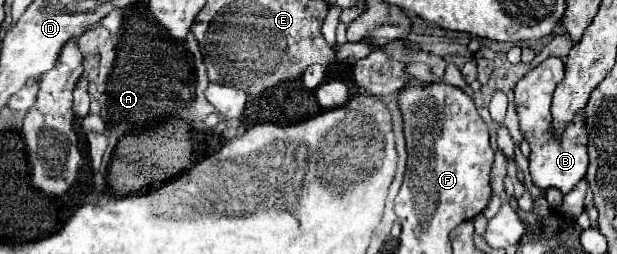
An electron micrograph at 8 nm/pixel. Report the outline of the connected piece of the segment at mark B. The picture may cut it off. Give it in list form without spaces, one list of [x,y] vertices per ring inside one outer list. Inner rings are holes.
[[[548,57],[542,61],[538,67],[528,71],[524,75],[516,89],[514,89],[514,101],[518,107],[520,115],[520,129],[524,133],[524,139],[528,139],[532,153],[530,153],[530,175],[534,185],[546,193],[550,187],[560,189],[562,193],[568,193],[576,187],[576,183],[586,175],[589,159],[586,155],[586,127],[584,114],[578,114],[572,120],[575,127],[567,127],[567,138],[556,139],[550,129],[550,103],[552,103],[552,93],[556,85],[564,77],[564,63],[558,57]]]

